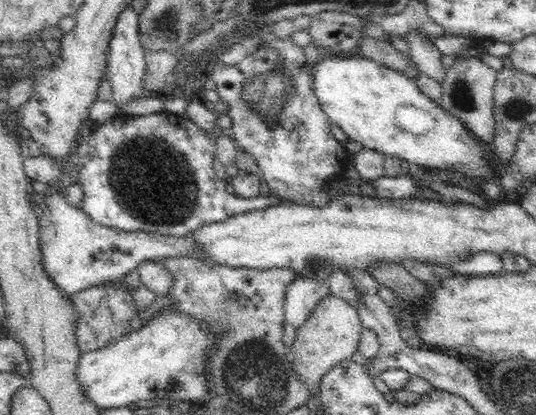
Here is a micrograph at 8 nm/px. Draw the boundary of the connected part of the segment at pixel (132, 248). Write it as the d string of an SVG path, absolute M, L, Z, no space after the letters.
M61 190L60 194L51 194L49 191L44 194L42 198L40 198L38 201L43 207L44 215L38 220L39 223L39 244L41 248L41 265L43 265L43 270L46 272L47 278L55 285L55 288L58 288L60 290L60 293L65 298L72 298L74 294L77 294L81 292L82 290L85 290L86 288L89 288L91 286L99 286L106 283L111 282L118 282L119 278L124 275L129 275L129 272L134 272L136 267L141 264L141 262L144 261L163 261L164 259L181 259L181 258L187 258L187 259L193 259L193 261L199 261L199 262L206 262L210 260L210 257L204 252L204 249L202 248L195 239L191 239L189 235L183 235L183 236L167 236L162 235L159 233L148 233L143 231L119 231L115 230L114 228L107 228L106 226L103 226L101 224L97 224L96 222L93 222L81 209L80 207L75 208L74 206L71 206L69 202L67 202L67 199L63 197L63 190Z

